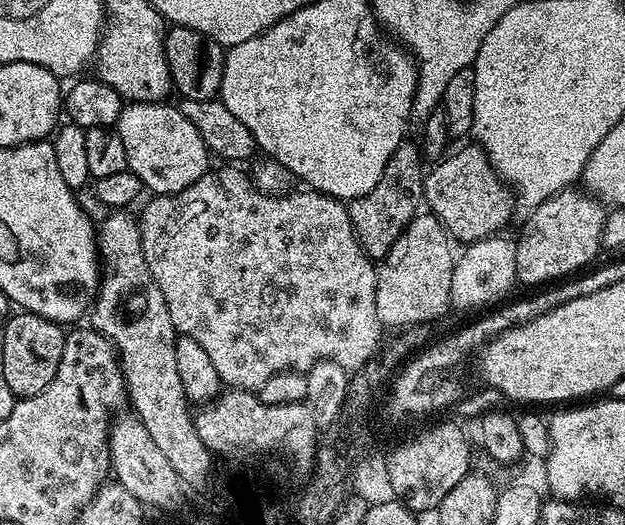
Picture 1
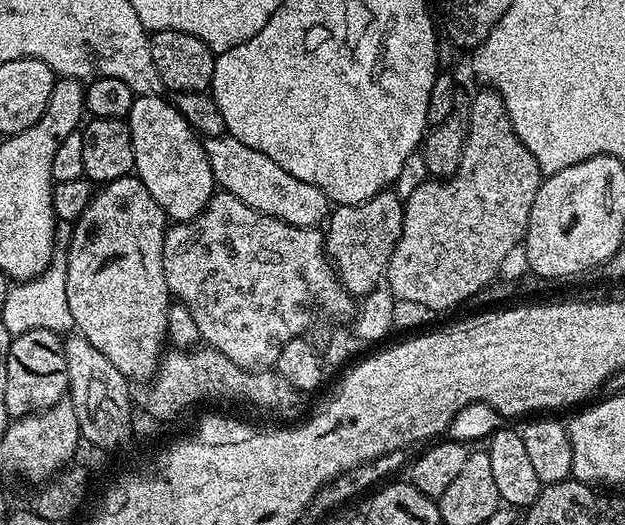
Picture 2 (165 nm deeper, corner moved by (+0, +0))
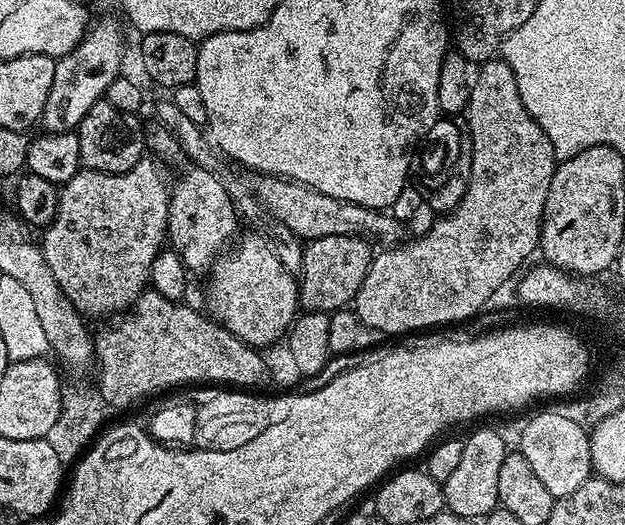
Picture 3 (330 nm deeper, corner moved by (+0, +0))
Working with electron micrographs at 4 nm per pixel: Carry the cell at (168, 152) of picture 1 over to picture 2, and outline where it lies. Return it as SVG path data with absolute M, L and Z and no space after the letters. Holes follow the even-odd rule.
M163 95L136 96L133 99L126 117L126 123L130 130L130 138L134 142L134 169L135 175L150 190L150 198L158 202L158 206L164 211L165 217L172 222L187 222L193 220L210 202L217 187L216 180L210 170L210 162L204 153L204 145L201 137L192 131L191 126L182 118L180 111L176 109L171 99L163 100Z

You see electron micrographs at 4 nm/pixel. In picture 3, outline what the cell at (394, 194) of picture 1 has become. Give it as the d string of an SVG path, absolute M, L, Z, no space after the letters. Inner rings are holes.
M327 236L307 241L302 272L298 277L299 307L329 314L347 309L355 301L370 270L373 255L373 245L363 236Z

